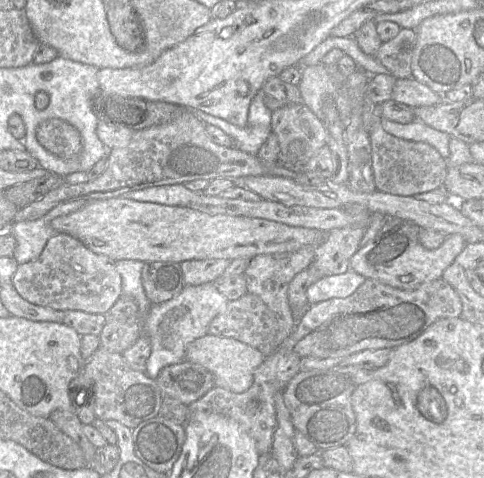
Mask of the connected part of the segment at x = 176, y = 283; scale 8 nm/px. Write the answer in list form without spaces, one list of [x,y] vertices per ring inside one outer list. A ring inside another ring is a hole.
[[[145,262],[141,281],[147,297],[153,304],[169,301],[187,286],[181,265],[177,262]]]

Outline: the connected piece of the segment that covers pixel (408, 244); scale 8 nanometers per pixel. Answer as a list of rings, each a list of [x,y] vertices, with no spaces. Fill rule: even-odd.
[[[387,218],[384,226],[379,229],[375,238],[364,247],[360,247],[350,259],[350,270],[402,290],[413,290],[424,283],[441,278],[444,270],[456,261],[457,256],[467,245],[460,234],[446,235],[444,242],[436,249],[426,249],[418,238],[420,227],[400,218]]]

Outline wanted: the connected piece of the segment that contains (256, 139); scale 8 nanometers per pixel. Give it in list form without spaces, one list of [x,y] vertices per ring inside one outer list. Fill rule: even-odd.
[[[198,109],[186,110],[192,112],[206,125],[210,124],[222,129],[233,139],[235,148],[251,155],[256,156],[261,146],[271,134],[270,127],[260,125],[239,127]]]

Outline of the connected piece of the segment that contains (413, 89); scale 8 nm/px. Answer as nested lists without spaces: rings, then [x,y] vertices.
[[[410,77],[395,81],[392,100],[414,109],[423,106],[433,106],[439,104],[444,99],[443,95],[439,95],[424,83]]]

